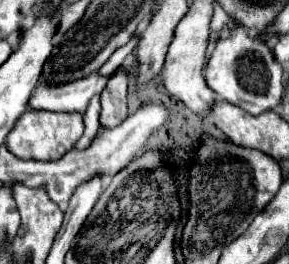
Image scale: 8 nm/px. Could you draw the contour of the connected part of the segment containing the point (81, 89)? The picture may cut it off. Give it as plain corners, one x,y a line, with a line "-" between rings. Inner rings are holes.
89,75
71,83
63,85
51,85
51,83
39,83
35,93
29,99
29,109
35,111
77,111
83,113
87,109
87,103
95,91
101,91
105,87
109,77

